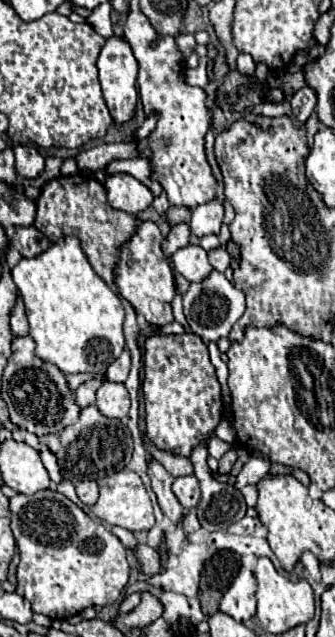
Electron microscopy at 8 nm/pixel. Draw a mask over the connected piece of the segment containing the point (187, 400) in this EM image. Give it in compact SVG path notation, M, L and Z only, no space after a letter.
M185 332L181 336L149 336L145 340L141 386L143 386L143 396L145 396L147 436L157 448L189 458L195 446L207 442L213 436L213 430L221 420L221 406L223 406L221 386L217 382L215 368L209 360L207 344L199 336L191 332Z

